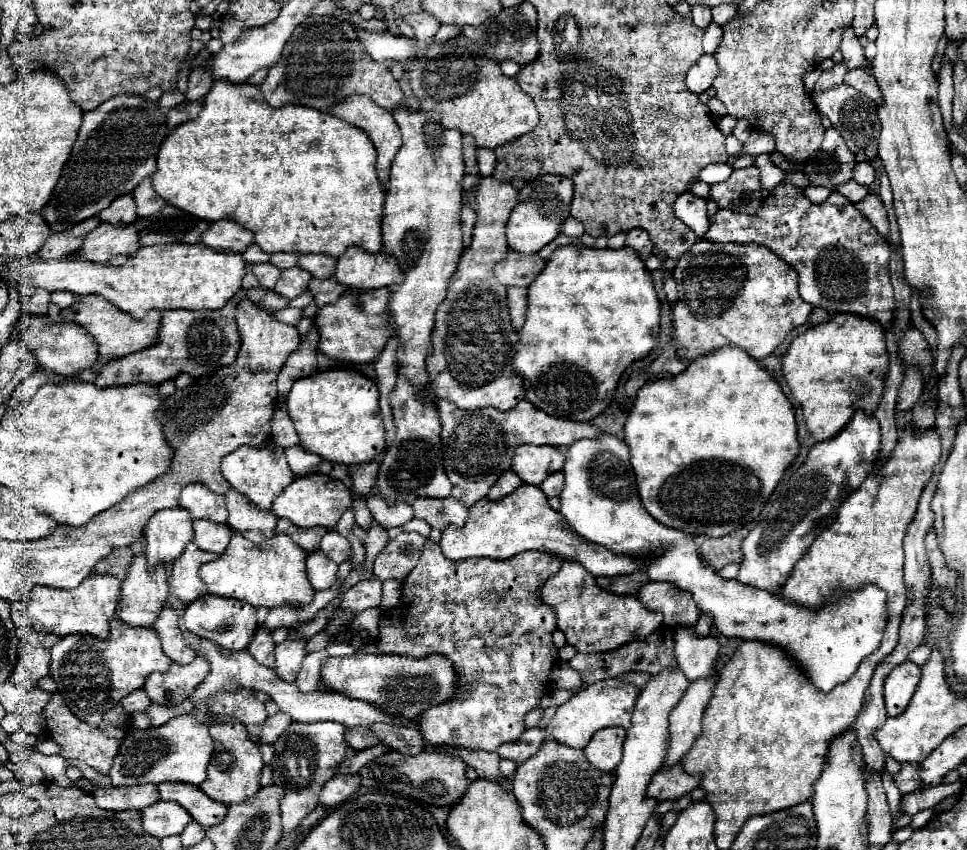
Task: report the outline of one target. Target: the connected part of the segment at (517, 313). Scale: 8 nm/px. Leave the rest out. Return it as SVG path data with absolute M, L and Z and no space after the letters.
M508 288L508 306L510 306L510 316L512 324L516 330L520 330L526 322L526 308L528 308L528 288Z

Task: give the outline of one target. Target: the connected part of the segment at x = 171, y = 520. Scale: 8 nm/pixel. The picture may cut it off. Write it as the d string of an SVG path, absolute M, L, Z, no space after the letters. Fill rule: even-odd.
M178 506L172 510L160 510L148 520L144 538L148 544L146 560L150 570L158 564L172 564L184 552L184 546L194 540L192 518Z

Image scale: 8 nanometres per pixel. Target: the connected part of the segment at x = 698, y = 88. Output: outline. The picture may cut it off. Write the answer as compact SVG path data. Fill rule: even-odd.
M702 54L700 60L696 62L696 66L690 66L690 70L686 74L686 88L694 94L706 92L712 86L716 72L718 72L718 66L716 66L714 56Z

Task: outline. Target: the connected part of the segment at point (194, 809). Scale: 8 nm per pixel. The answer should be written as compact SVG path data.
M164 782L158 786L158 792L162 800L174 800L180 806L184 806L192 814L192 818L204 828L214 826L216 822L224 820L226 806L222 802L214 802L212 798L208 798L198 786Z

